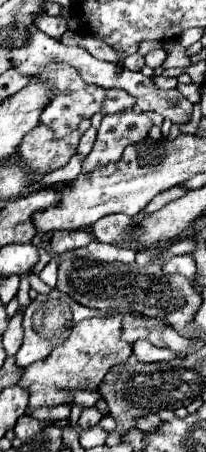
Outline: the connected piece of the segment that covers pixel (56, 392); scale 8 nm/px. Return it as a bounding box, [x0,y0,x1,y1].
[19,310,131,416]

